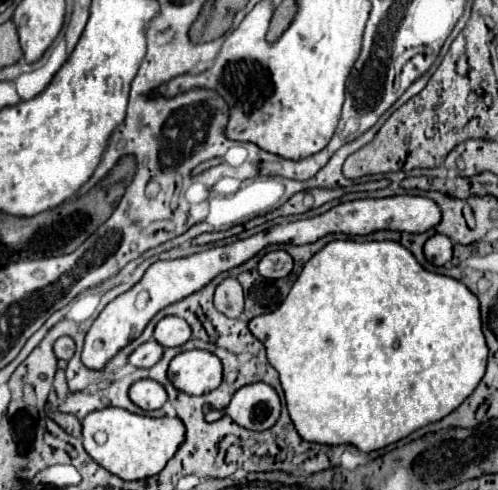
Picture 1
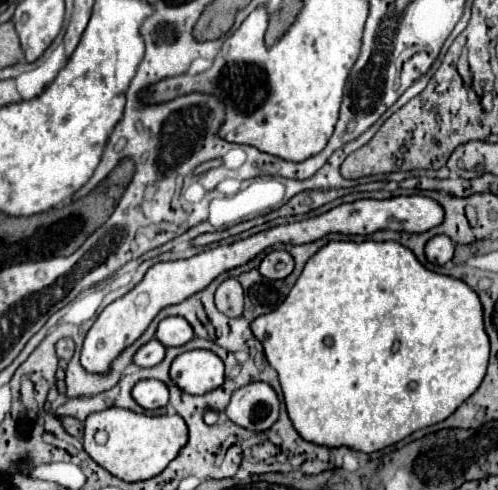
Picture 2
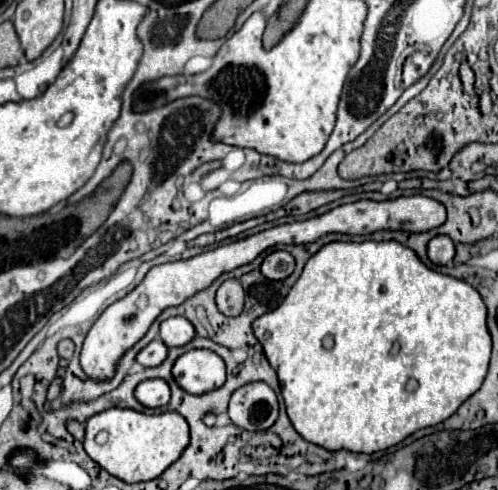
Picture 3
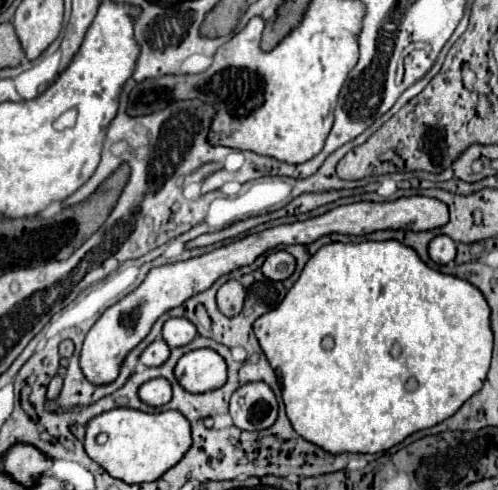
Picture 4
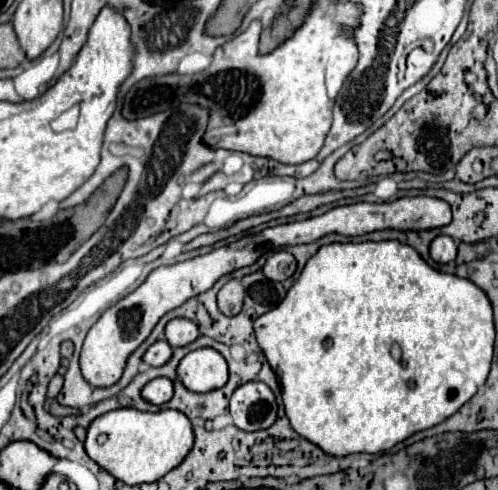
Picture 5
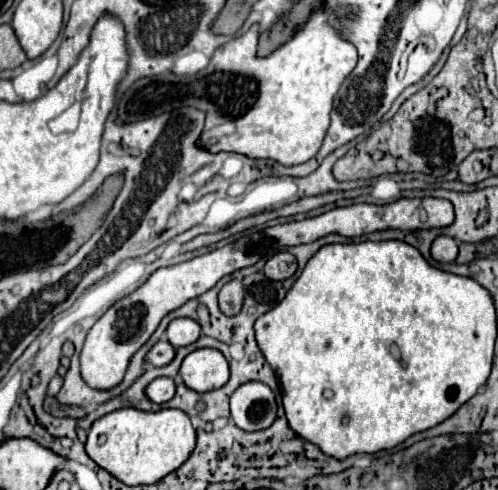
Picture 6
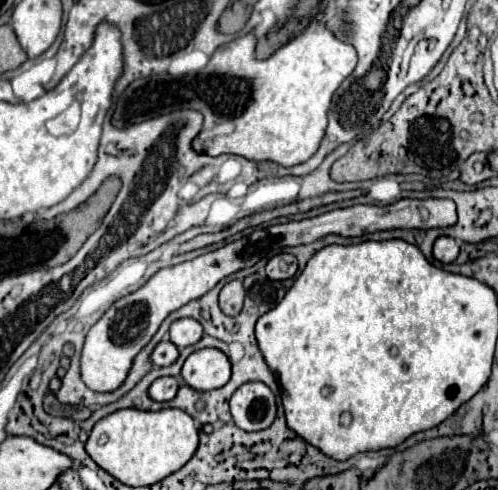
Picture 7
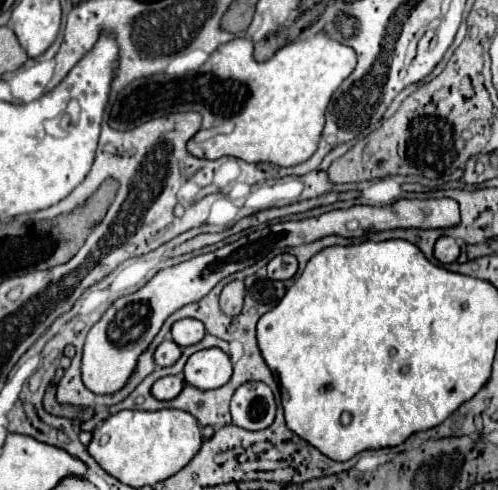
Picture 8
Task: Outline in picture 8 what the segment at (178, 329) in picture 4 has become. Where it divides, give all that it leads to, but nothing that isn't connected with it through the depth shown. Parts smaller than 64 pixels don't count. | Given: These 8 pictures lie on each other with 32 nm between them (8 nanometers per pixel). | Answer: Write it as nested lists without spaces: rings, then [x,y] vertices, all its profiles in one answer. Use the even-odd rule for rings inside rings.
[[[184,318],[184,320],[178,320],[174,326],[172,326],[172,340],[178,344],[178,346],[192,346],[192,344],[198,344],[202,338],[206,336],[206,328],[200,320],[192,320],[192,318]]]

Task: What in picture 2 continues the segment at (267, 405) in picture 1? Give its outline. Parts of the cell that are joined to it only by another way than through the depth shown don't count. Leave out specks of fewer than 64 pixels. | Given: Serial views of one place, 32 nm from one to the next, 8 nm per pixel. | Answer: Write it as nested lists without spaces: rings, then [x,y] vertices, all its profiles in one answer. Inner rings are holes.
[[[252,382],[238,388],[226,408],[228,418],[254,432],[268,430],[278,420],[280,402],[266,382]]]

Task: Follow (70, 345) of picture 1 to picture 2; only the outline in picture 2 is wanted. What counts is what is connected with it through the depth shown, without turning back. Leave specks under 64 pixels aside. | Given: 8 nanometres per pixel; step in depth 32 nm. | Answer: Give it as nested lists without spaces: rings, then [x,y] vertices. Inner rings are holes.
[[[62,338],[62,340],[56,344],[56,354],[58,354],[58,358],[70,360],[72,354],[74,354],[74,342],[72,342],[70,338]]]

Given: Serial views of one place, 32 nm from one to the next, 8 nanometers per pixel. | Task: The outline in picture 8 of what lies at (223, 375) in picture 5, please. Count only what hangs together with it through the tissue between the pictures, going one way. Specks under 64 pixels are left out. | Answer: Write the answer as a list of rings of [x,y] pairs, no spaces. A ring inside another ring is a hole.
[[[206,348],[192,354],[184,366],[184,380],[200,390],[220,388],[232,376],[232,362],[220,348]]]

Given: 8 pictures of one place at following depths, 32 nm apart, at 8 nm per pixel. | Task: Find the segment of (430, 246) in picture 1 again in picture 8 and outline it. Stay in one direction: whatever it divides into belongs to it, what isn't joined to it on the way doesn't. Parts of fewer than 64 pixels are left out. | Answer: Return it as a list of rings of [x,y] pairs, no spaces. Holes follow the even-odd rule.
[[[446,236],[438,238],[438,242],[436,242],[436,246],[434,246],[434,256],[436,256],[442,264],[454,262],[454,260],[458,258],[458,254],[460,254],[460,246],[458,246],[458,242],[456,242],[454,238],[446,238]]]

